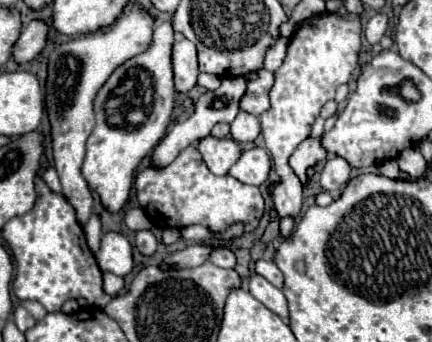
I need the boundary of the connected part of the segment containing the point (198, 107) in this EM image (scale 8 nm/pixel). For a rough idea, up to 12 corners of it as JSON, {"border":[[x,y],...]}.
{"border":[[242,76],[194,100],[194,114],[154,148],[152,164],[168,166],[214,124],[232,122],[244,94]]}

